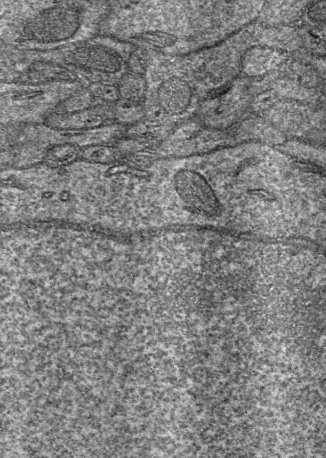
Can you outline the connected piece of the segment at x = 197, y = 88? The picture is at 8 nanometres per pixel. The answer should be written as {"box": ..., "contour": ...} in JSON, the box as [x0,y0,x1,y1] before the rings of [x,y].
{"box":[141,22,303,124],"contour":[[[251,22],[218,44],[181,55],[145,49],[146,68],[143,74],[146,89],[141,104],[144,119],[161,124],[179,124],[194,118],[201,102],[214,89],[223,87],[241,74],[242,58],[251,47],[270,47],[295,55],[303,51],[299,24],[265,26]]]}

